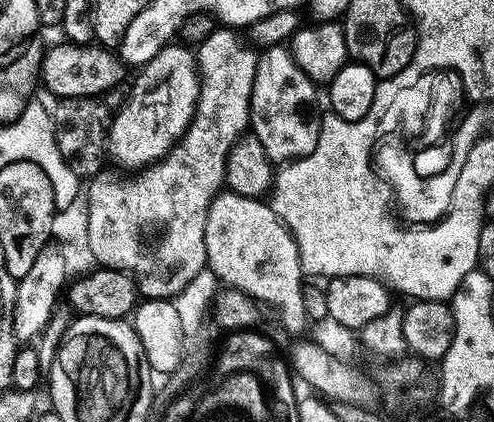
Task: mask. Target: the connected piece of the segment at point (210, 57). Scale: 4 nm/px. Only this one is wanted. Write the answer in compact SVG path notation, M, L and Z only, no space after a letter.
M217 28L210 36L206 36L206 40L202 45L195 47L196 55L196 72L200 75L200 95L196 101L196 111L192 117L191 124L188 125L188 131L182 135L180 141L172 147L171 150L161 159L145 165L141 174L132 174L129 178L119 178L116 174L108 174L109 172L101 172L87 183L89 202L89 242L90 249L93 252L95 261L101 267L110 270L123 270L125 274L132 275L132 280L136 284L137 291L145 299L150 298L166 298L172 300L178 295L190 282L198 272L205 270L208 264L206 256L206 216L208 209L212 203L214 195L224 186L224 173L226 172L226 160L230 148L240 139L240 135L249 129L252 113L250 112L250 104L252 103L252 93L254 92L254 72L256 71L256 60L258 57L255 49L249 48L242 41L235 29Z

